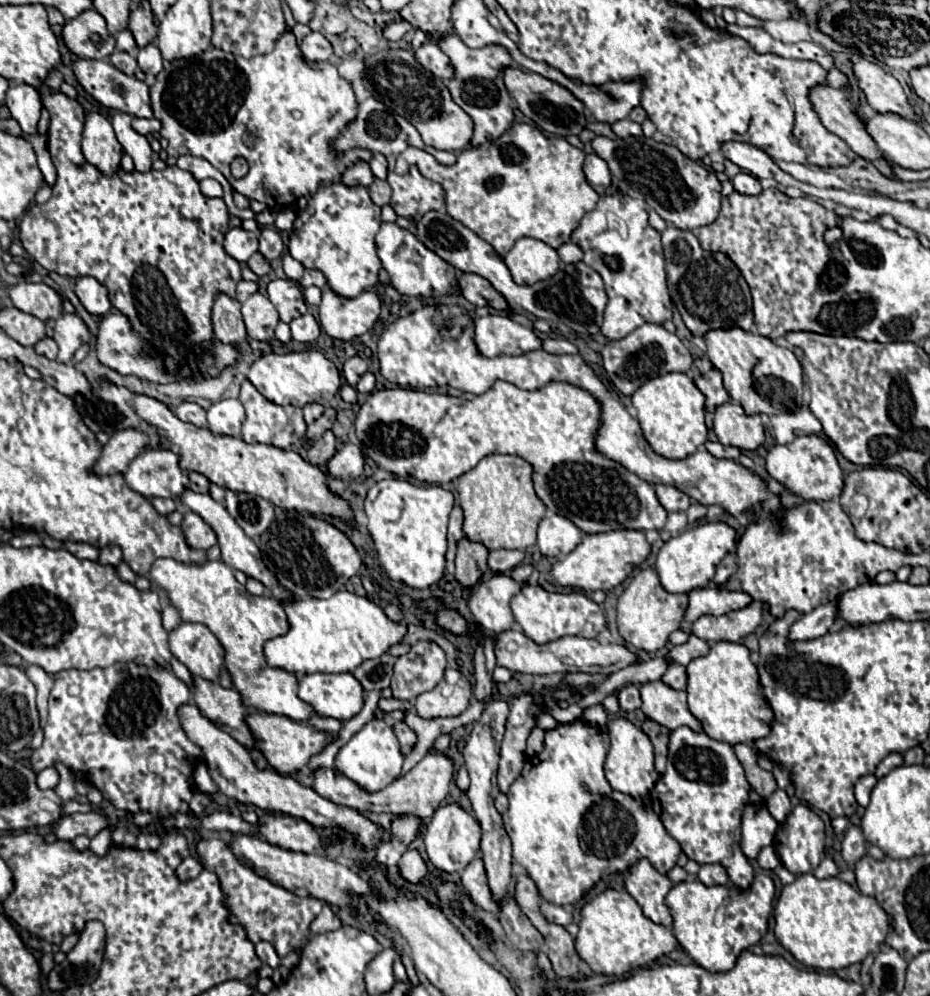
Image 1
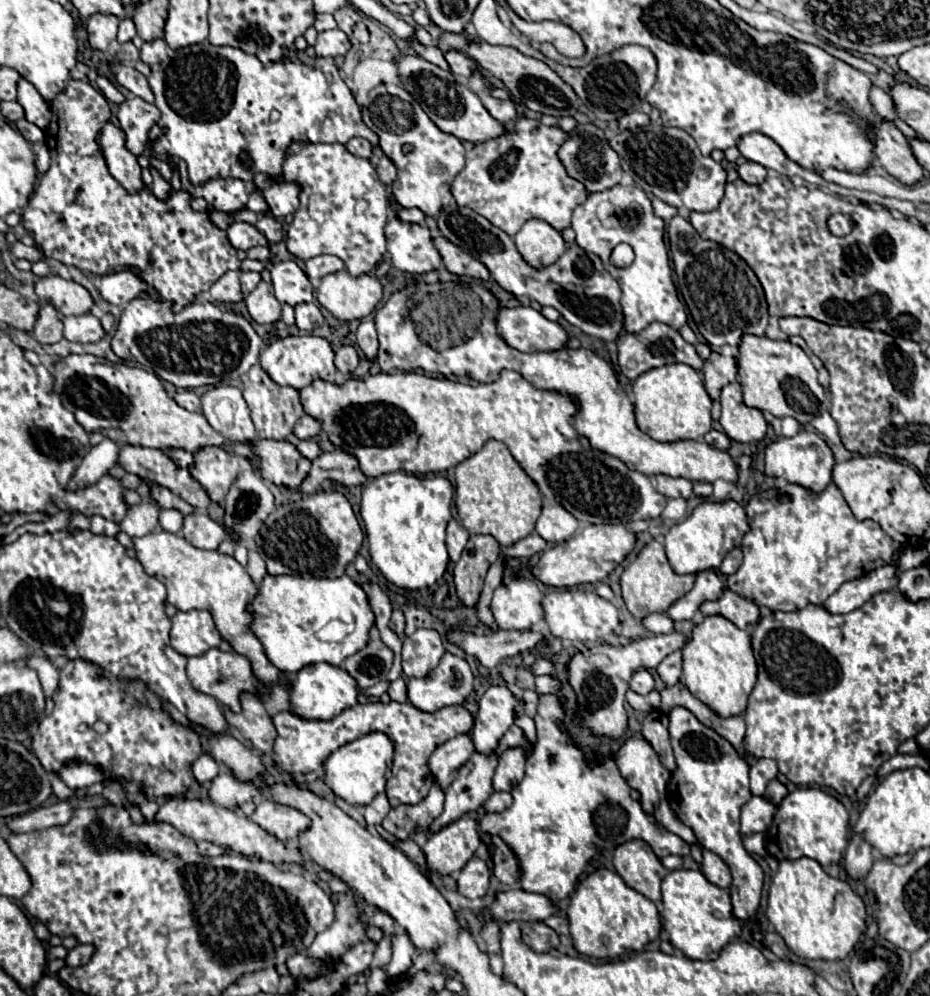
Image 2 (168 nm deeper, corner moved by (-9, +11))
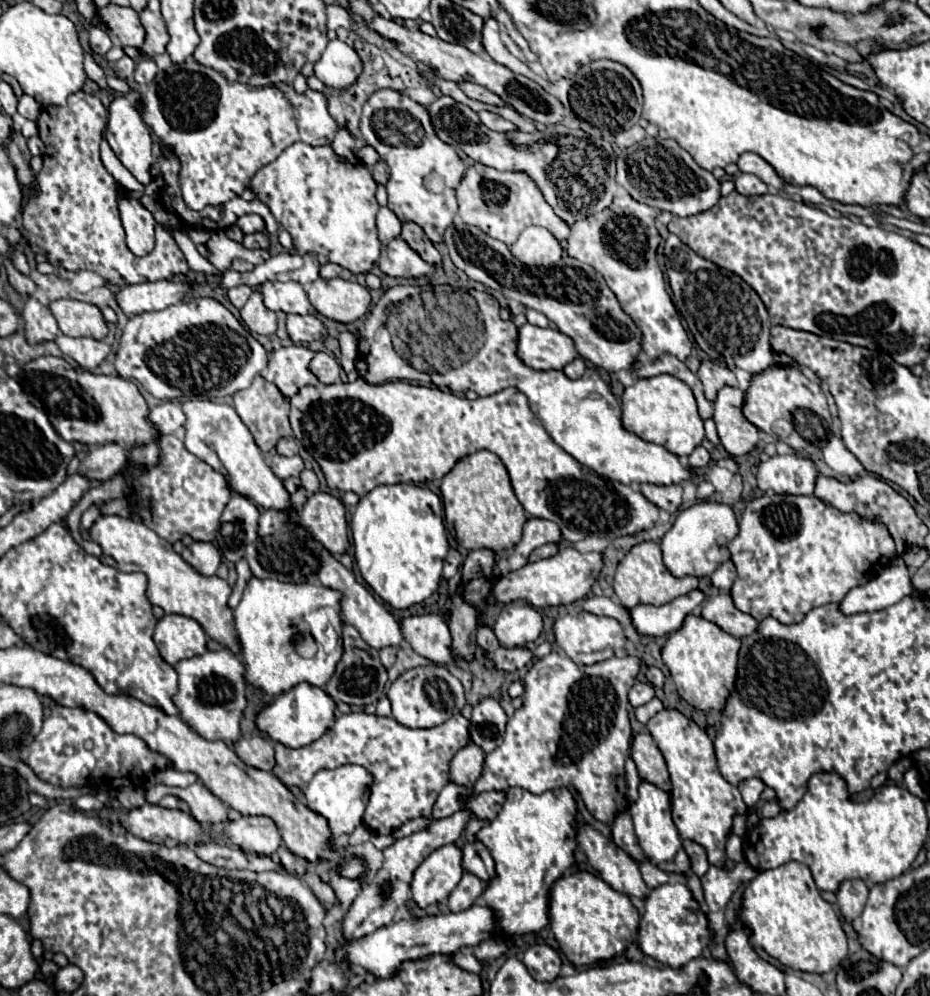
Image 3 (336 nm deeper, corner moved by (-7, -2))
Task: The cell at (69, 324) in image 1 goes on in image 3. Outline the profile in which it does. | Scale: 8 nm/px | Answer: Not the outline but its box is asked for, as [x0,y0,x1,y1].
[54,335,110,369]

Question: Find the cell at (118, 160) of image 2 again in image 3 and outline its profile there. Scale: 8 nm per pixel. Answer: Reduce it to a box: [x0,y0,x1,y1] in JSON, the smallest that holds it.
[118,197,156,257]

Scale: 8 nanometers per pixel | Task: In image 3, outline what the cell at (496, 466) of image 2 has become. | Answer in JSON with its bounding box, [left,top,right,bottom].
[440,451,526,551]

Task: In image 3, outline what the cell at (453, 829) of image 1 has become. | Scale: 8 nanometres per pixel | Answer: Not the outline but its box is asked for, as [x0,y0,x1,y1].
[412,845,464,909]

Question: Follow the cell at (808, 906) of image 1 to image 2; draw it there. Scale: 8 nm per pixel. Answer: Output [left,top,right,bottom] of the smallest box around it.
[766,858,866,960]

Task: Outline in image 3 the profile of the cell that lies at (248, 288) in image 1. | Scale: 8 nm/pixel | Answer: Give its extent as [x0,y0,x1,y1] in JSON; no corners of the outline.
[228,285,252,309]

